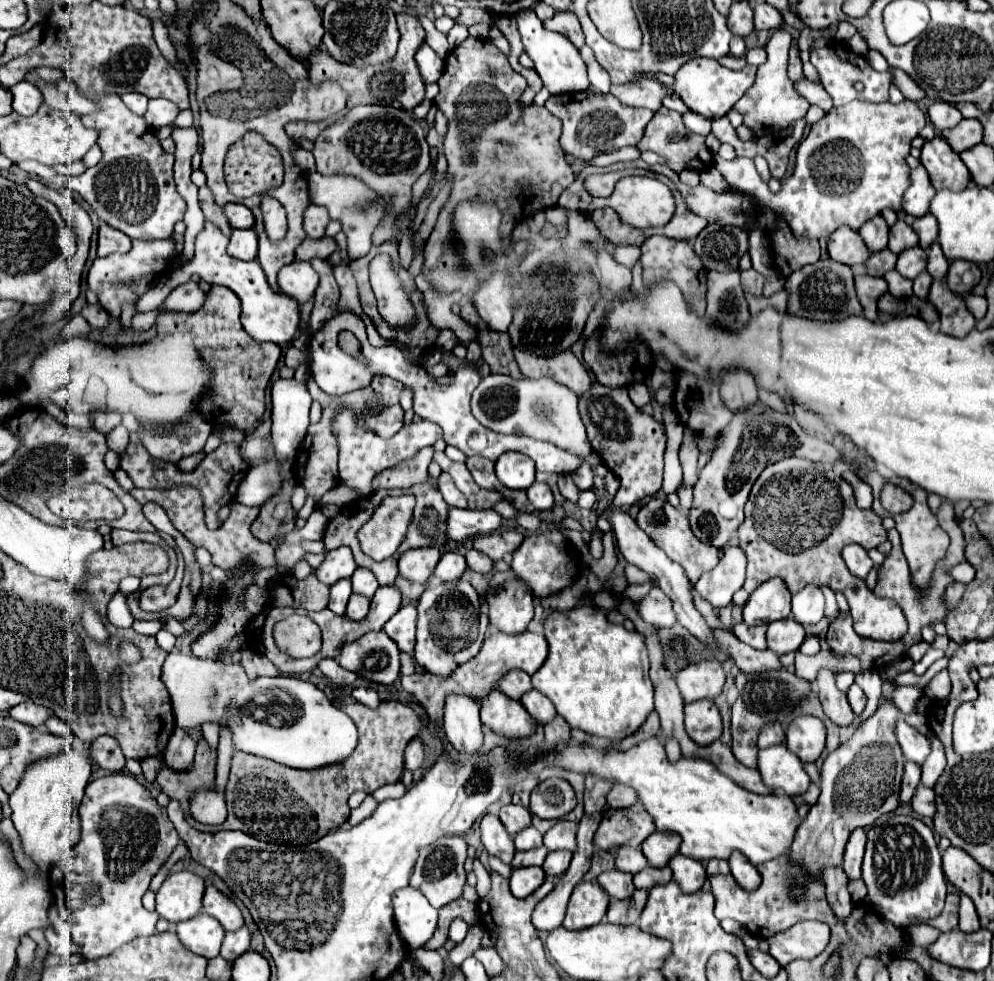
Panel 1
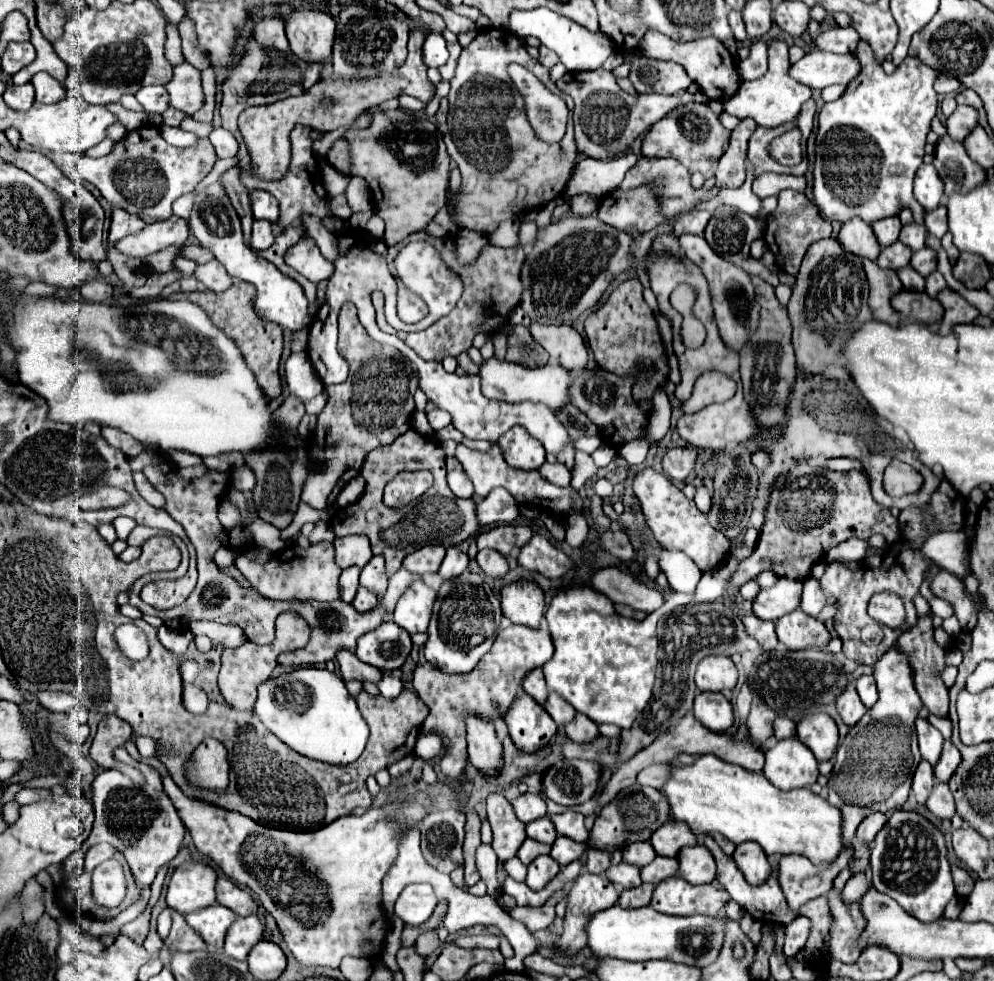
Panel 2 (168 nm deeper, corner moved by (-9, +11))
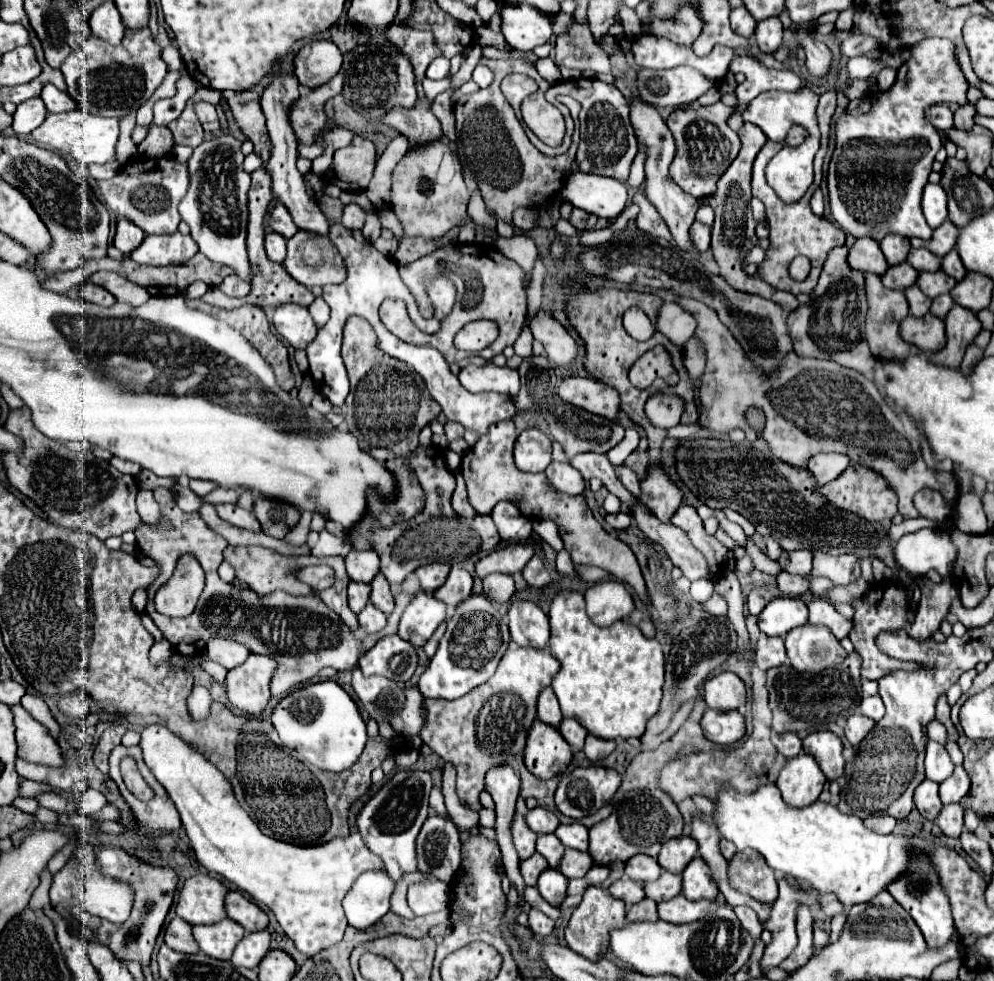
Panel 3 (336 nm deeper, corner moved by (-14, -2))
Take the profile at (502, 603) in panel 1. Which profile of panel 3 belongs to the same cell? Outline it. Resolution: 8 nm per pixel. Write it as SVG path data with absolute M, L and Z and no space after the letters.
M514 601L508 611L510 637L524 647L544 649L550 637L548 617L532 601Z

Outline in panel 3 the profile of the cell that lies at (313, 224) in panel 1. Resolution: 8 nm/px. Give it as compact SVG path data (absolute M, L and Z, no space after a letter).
M354 203L346 205L344 213L342 213L342 225L346 229L362 229L362 225L364 225L364 209L360 209Z

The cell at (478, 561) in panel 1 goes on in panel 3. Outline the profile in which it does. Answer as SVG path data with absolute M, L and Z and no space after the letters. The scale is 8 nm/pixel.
M492 573L484 577L484 593L490 601L506 603L514 595L514 579L512 575L504 573Z

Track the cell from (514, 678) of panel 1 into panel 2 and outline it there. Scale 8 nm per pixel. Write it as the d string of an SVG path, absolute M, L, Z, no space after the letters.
M535 668L531 674L527 674L525 682L523 682L523 690L539 704L545 704L545 698L549 696L547 692L547 684L545 684L545 678L543 678L543 670L541 668Z

